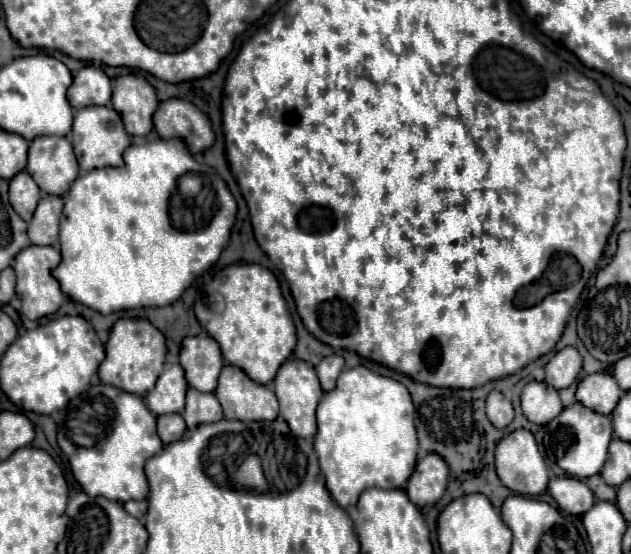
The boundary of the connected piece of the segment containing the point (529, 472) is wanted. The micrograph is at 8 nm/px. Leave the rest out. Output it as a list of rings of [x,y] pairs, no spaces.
[[[517,429],[517,431],[509,433],[507,437],[503,437],[497,443],[495,467],[497,467],[497,475],[499,475],[501,483],[505,487],[509,487],[511,491],[515,491],[515,493],[521,493],[521,495],[541,495],[547,489],[549,469],[545,465],[543,455],[539,453],[539,447],[537,447],[537,441],[535,441],[533,433],[527,431],[527,429]]]

